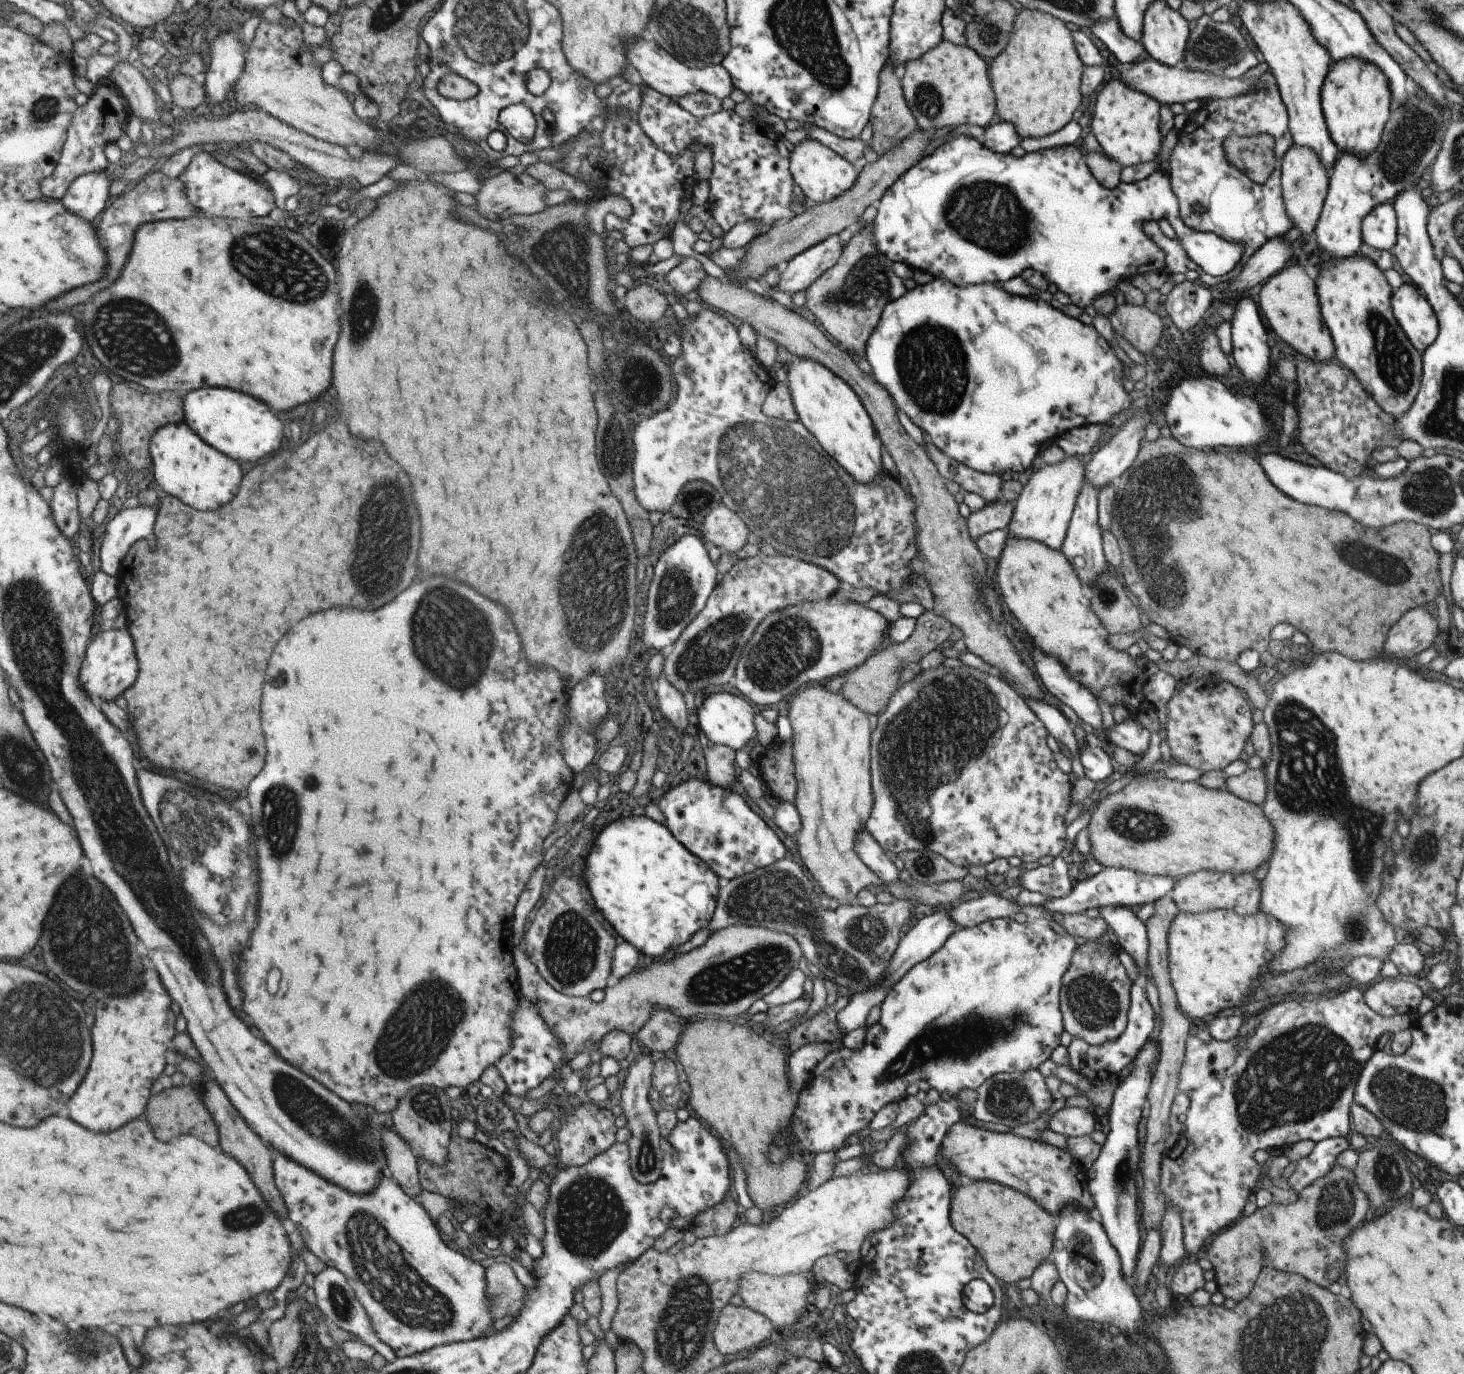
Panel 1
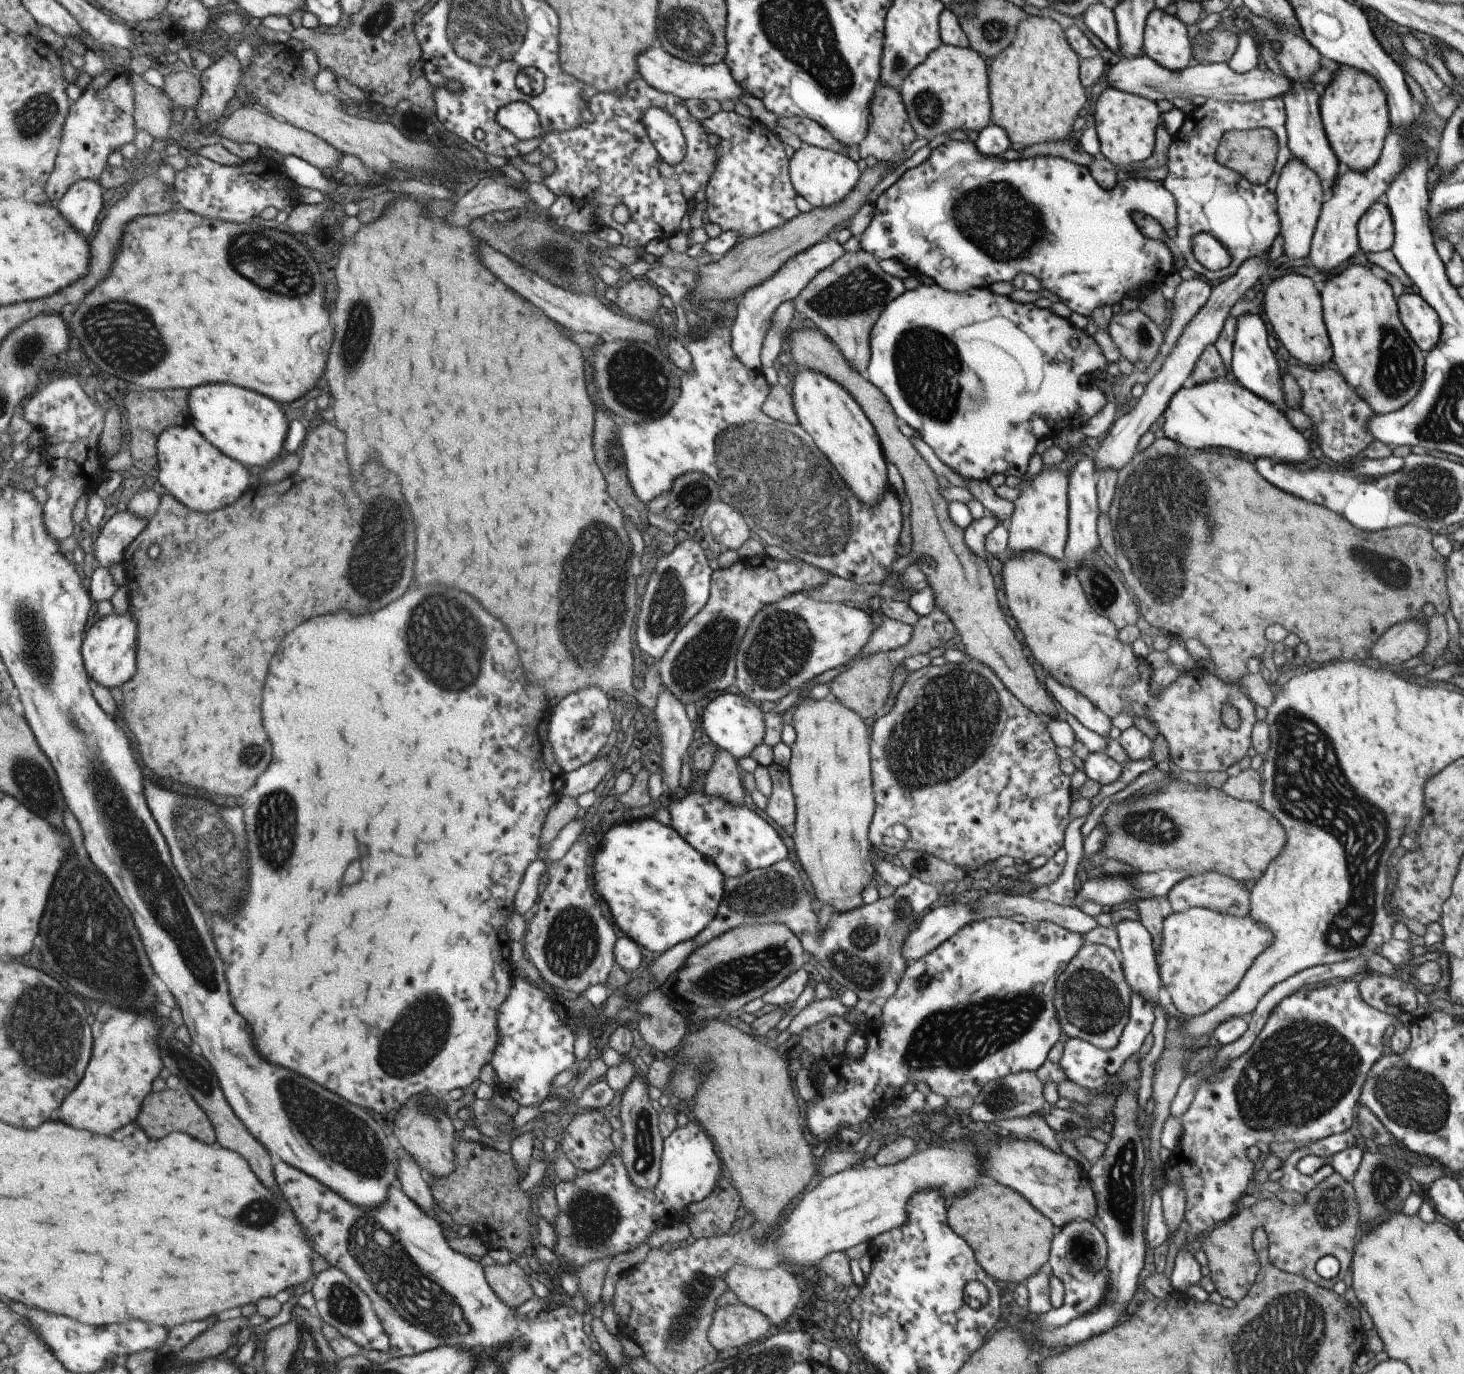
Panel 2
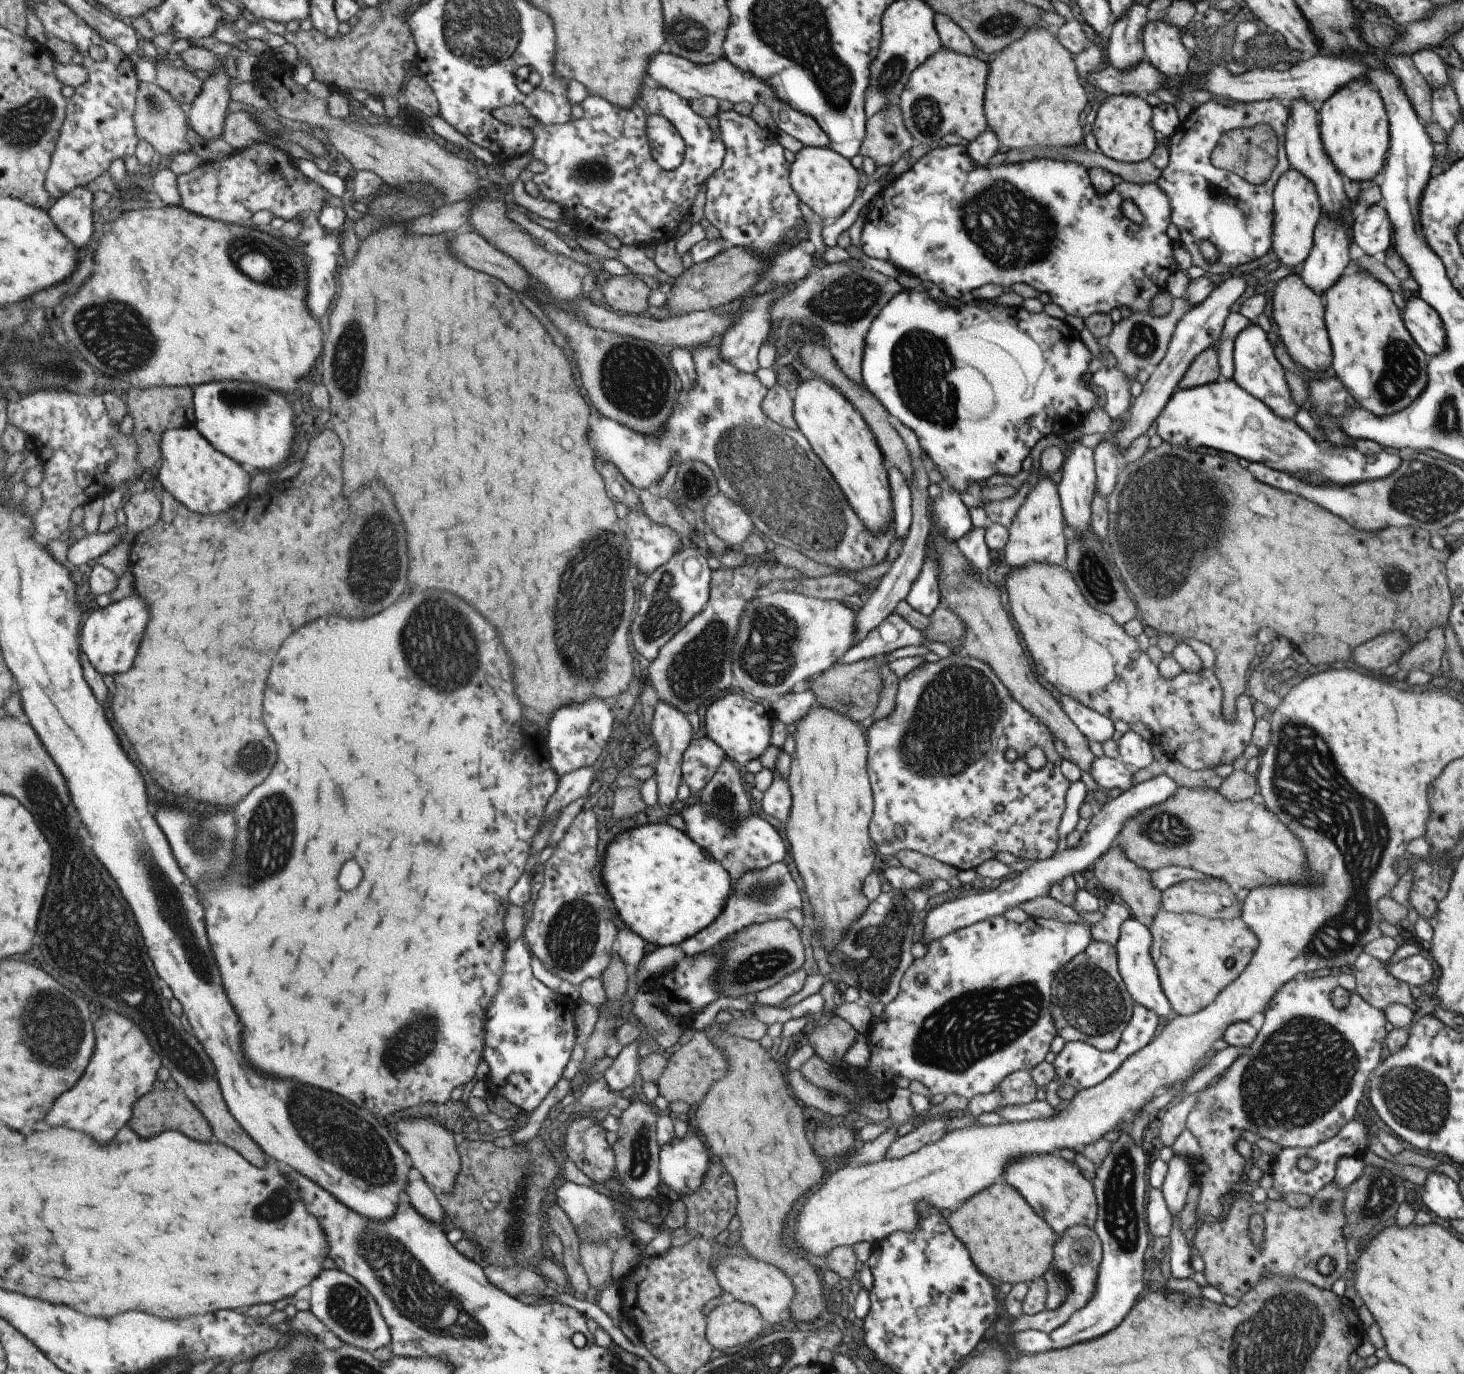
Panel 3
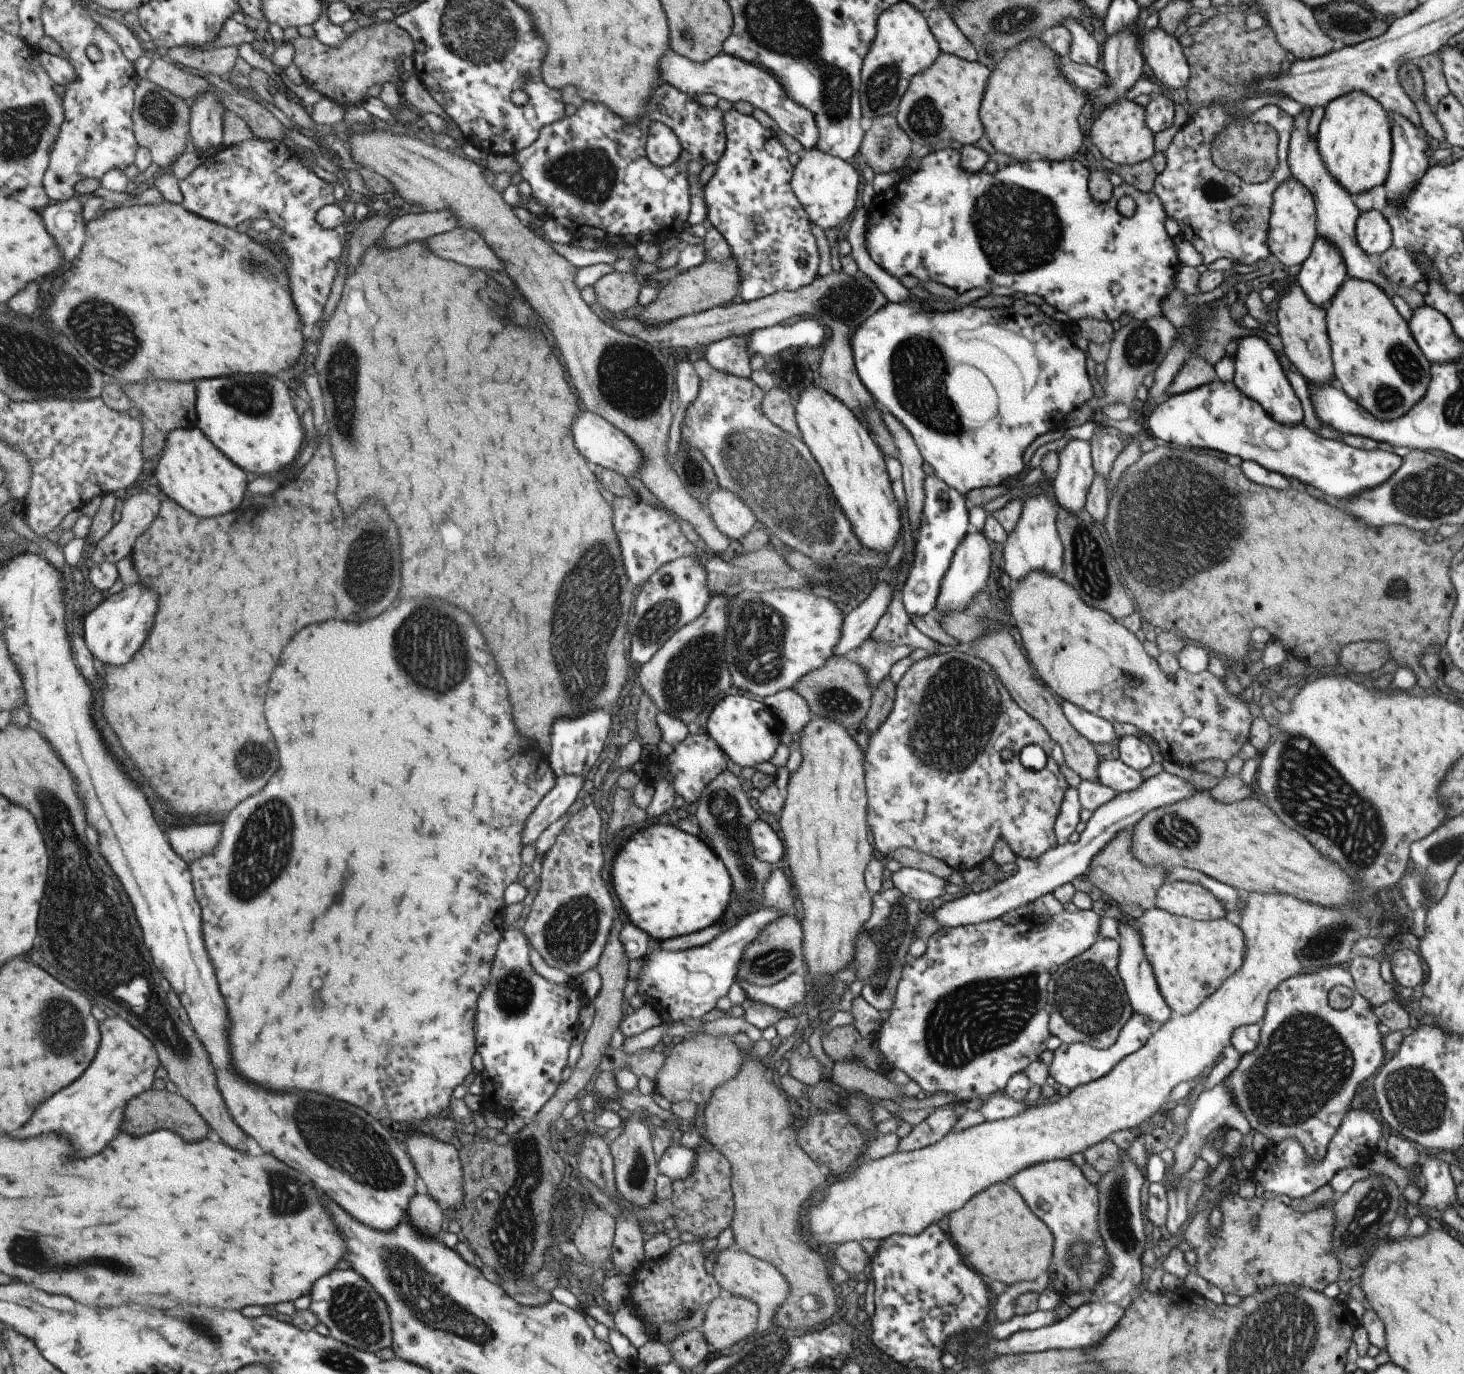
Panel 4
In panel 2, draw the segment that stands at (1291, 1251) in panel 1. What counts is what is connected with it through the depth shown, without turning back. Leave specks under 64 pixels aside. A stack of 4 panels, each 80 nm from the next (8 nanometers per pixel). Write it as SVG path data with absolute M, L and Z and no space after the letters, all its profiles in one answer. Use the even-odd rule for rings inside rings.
M1333 1171L1311 1188L1300 1203L1286 1205L1275 1197L1258 1200L1254 1206L1243 1207L1223 1224L1202 1234L1197 1244L1206 1256L1208 1277L1214 1290L1222 1298L1231 1298L1237 1302L1247 1294L1260 1265L1251 1247L1251 1233L1255 1228L1261 1228L1267 1233L1268 1259L1275 1268L1302 1276L1324 1289L1331 1289L1333 1284L1341 1282L1347 1274L1355 1238L1360 1232L1359 1222L1359 1207L1351 1181ZM1326 1254L1336 1258L1339 1263L1337 1275L1330 1279L1323 1279L1315 1272L1315 1262Z

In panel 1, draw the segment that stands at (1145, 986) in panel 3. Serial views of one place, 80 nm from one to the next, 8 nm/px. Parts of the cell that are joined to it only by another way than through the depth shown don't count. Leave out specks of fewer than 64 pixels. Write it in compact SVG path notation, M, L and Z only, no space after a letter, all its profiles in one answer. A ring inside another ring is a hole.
M1104 906L1098 908L1099 916L1113 930L1119 950L1125 951L1134 961L1139 972L1139 983L1149 977L1146 966L1148 938L1146 928L1129 908Z

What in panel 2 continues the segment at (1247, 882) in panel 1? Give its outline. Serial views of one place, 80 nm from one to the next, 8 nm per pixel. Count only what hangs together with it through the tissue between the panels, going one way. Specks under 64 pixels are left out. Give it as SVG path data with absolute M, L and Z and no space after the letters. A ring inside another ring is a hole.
M1216 872L1185 876L1172 885L1166 897L1173 913L1182 913L1191 907L1201 907L1231 916L1244 917L1250 911L1250 890L1247 890L1243 883Z

